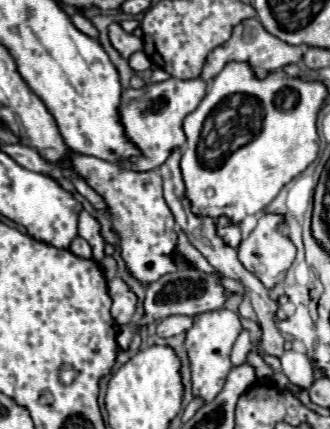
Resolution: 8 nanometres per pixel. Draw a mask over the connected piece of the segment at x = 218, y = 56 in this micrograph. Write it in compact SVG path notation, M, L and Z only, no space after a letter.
M244 19L244 23L238 23L238 25L234 27L232 37L230 37L224 45L216 47L216 49L208 55L206 65L204 65L200 77L202 77L204 81L210 81L210 79L216 77L216 75L224 69L224 65L230 63L230 61L246 61L246 63L250 63L250 67L254 69L254 73L256 73L258 77L264 77L264 75L268 75L268 73L272 73L272 71L276 71L276 69L280 69L280 67L284 67L284 65L288 65L288 63L298 63L298 61L302 59L302 55L304 55L302 47L292 47L292 45L288 45L288 43L276 39L276 37L270 35L270 33L262 27L262 23L256 21L256 19Z

